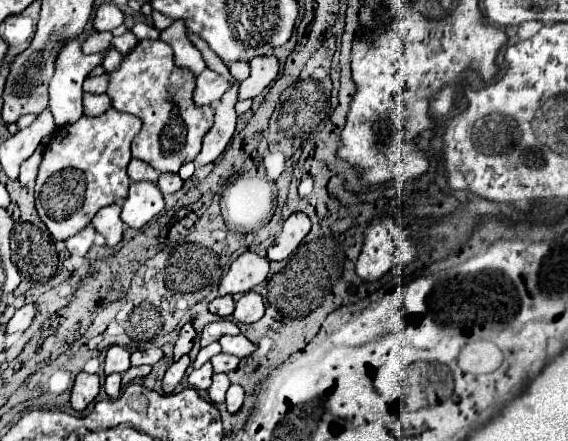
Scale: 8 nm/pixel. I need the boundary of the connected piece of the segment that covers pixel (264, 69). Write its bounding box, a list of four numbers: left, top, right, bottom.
[238,55,278,99]

